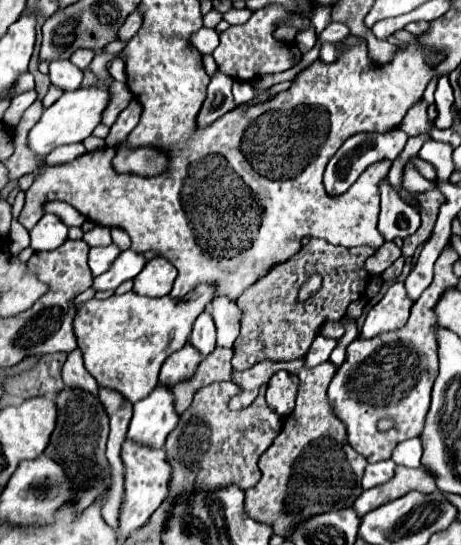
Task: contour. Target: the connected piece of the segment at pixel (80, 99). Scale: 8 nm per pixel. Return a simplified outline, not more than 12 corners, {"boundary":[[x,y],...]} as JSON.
{"boundary":[[106,85],[64,93],[30,131],[46,157],[100,125]]}

